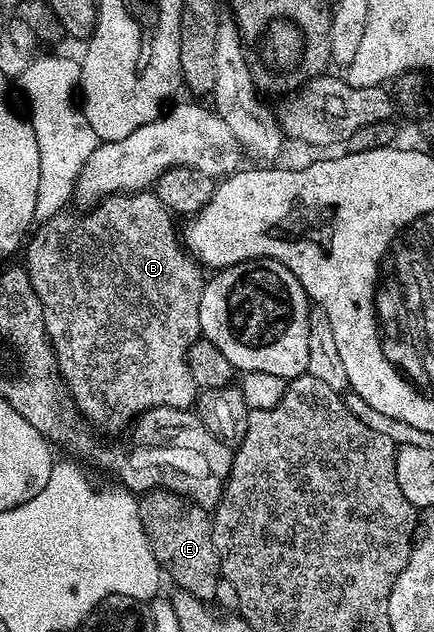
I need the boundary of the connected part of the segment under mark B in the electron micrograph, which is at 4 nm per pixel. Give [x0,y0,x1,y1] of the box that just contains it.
[25,191,205,433]

